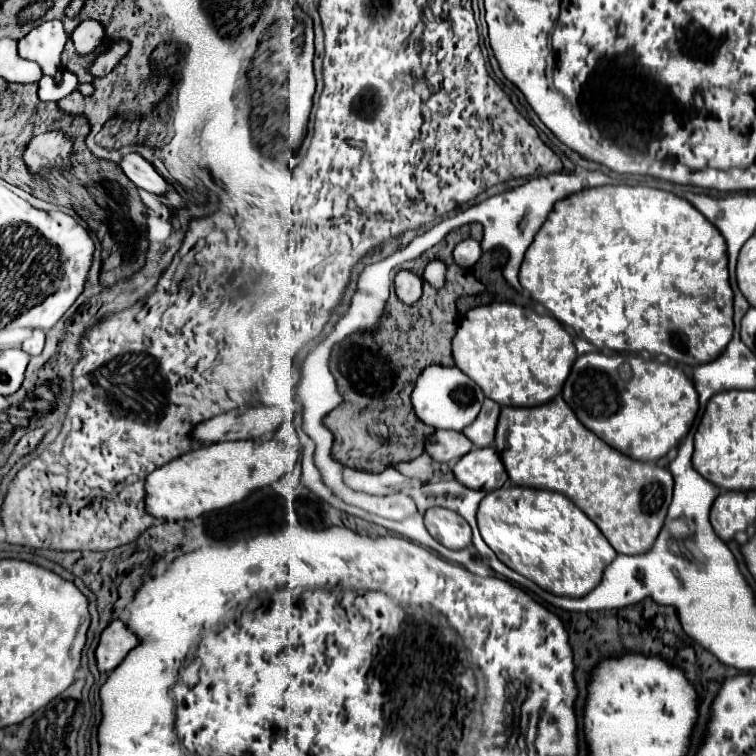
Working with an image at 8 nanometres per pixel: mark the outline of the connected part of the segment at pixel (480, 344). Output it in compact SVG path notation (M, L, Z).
M492 303L482 305L476 309L470 309L462 323L458 325L454 337L452 337L452 357L456 367L466 373L478 387L482 387L484 395L500 405L542 405L550 399L554 399L570 373L570 367L576 359L576 347L572 343L572 335L564 325L560 325L550 315L538 315L532 309L518 307L514 303Z

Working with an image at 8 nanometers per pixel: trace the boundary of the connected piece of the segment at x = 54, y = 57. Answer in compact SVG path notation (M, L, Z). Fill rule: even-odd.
M44 21L34 27L26 37L18 41L18 53L22 59L36 61L44 75L58 75L60 69L60 55L66 45L66 31L62 21Z

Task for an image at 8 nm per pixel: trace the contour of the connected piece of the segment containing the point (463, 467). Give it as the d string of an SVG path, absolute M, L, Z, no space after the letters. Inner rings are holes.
M494 447L468 451L468 455L456 461L452 473L458 483L470 489L484 489L484 491L498 489L508 479L502 459Z

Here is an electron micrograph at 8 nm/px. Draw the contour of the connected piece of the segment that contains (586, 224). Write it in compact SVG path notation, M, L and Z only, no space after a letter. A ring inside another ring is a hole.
M604 185L586 189L582 193L574 193L568 199L562 199L554 205L548 219L536 233L532 245L528 247L522 267L520 267L520 283L524 289L530 291L530 295L542 303L560 323L570 327L580 339L590 341L598 349L614 349L614 351L648 351L652 355L666 355L668 359L684 365L698 365L706 363L714 357L718 357L726 345L732 339L734 333L734 293L728 279L728 251L722 235L718 235L718 229L686 199L654 189L654 187L642 187L642 185Z

